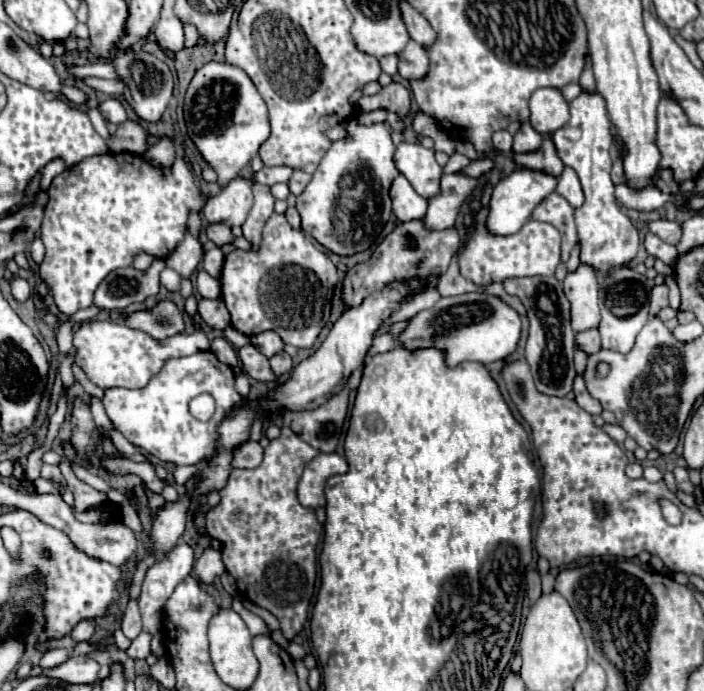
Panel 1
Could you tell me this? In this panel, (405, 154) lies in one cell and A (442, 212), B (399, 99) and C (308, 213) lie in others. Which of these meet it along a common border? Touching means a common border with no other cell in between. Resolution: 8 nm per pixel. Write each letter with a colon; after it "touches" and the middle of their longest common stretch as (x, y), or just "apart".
A: touches (438, 188)
B: apart
C: touches (393, 160)

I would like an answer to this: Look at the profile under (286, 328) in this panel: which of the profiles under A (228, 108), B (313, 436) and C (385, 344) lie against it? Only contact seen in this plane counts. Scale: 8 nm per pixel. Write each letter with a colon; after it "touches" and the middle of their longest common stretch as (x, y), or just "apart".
A: apart
B: apart
C: apart

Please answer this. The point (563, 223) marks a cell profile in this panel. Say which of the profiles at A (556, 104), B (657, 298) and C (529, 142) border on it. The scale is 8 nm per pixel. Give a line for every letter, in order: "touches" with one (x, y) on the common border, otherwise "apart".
A: apart
B: apart
C: apart

